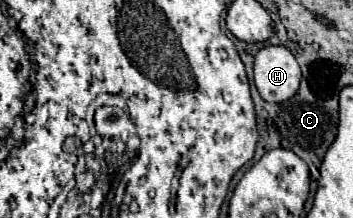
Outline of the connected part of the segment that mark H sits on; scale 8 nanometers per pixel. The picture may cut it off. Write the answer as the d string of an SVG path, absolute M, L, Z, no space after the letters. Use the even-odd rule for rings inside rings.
M270 45L258 51L254 59L254 83L264 101L288 101L298 91L300 79L300 65L286 47Z

